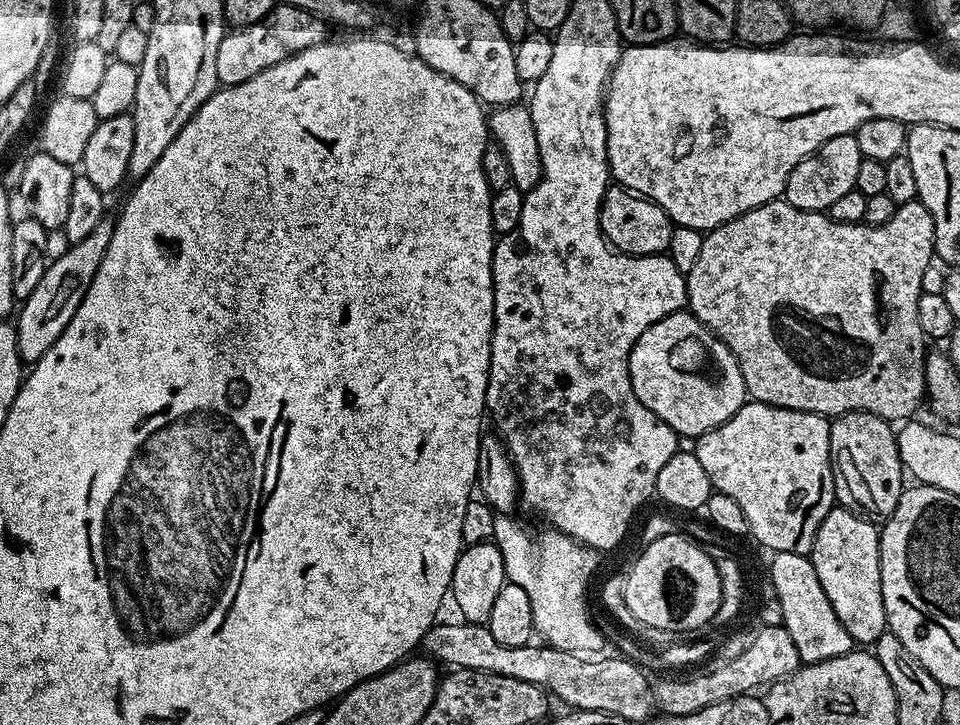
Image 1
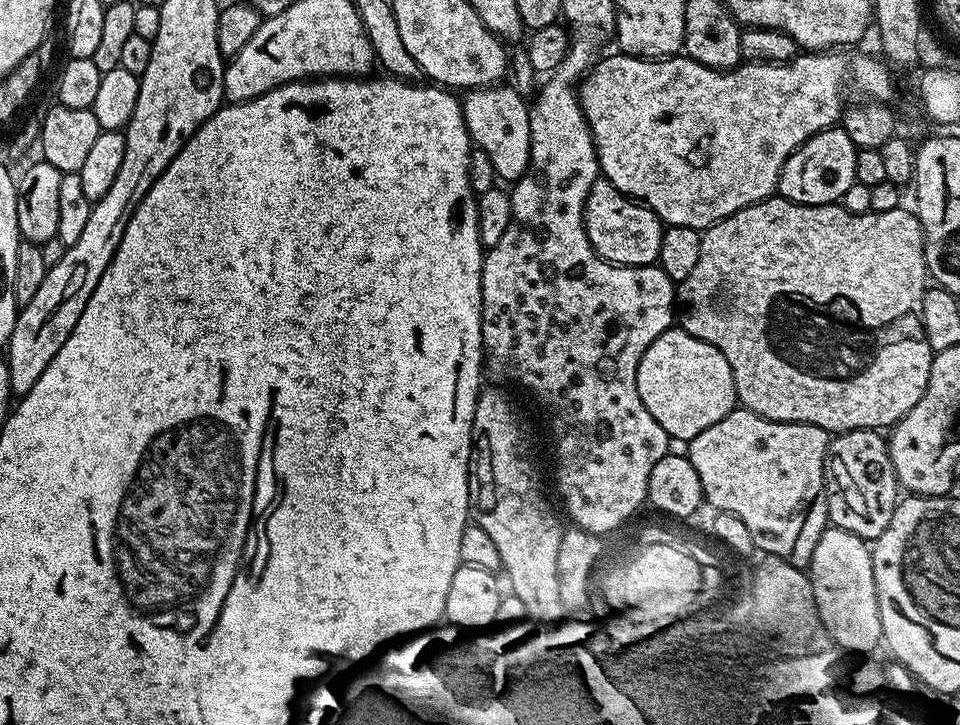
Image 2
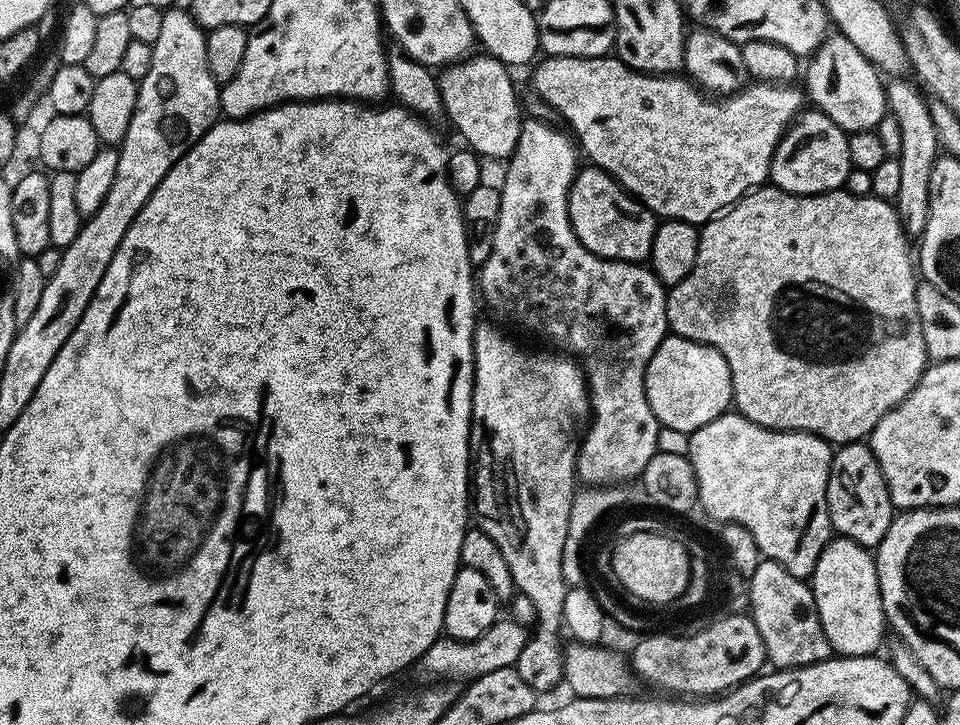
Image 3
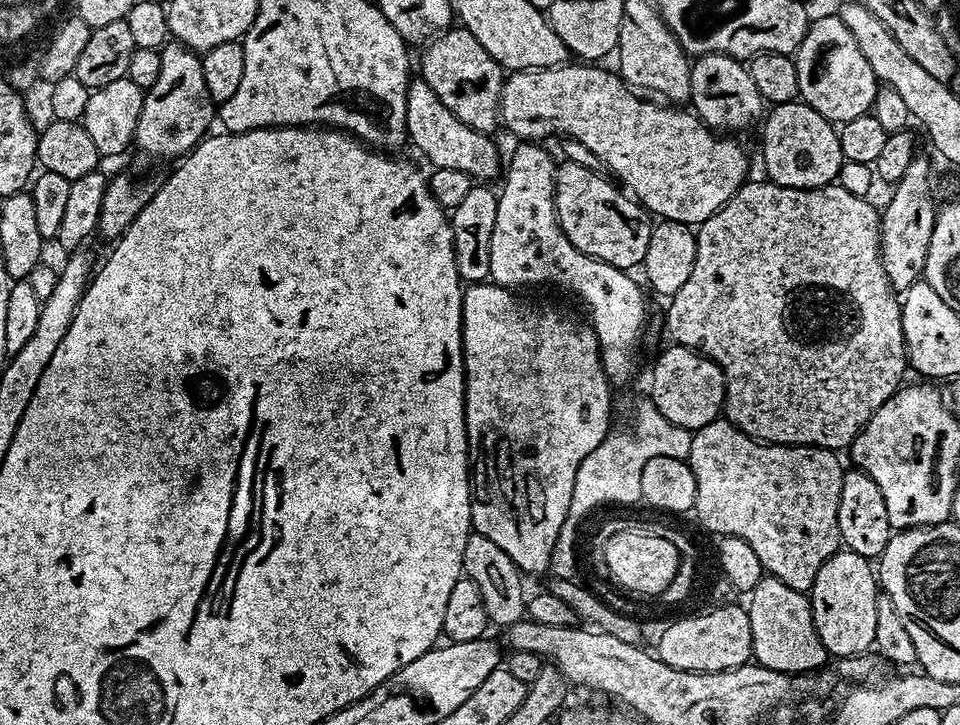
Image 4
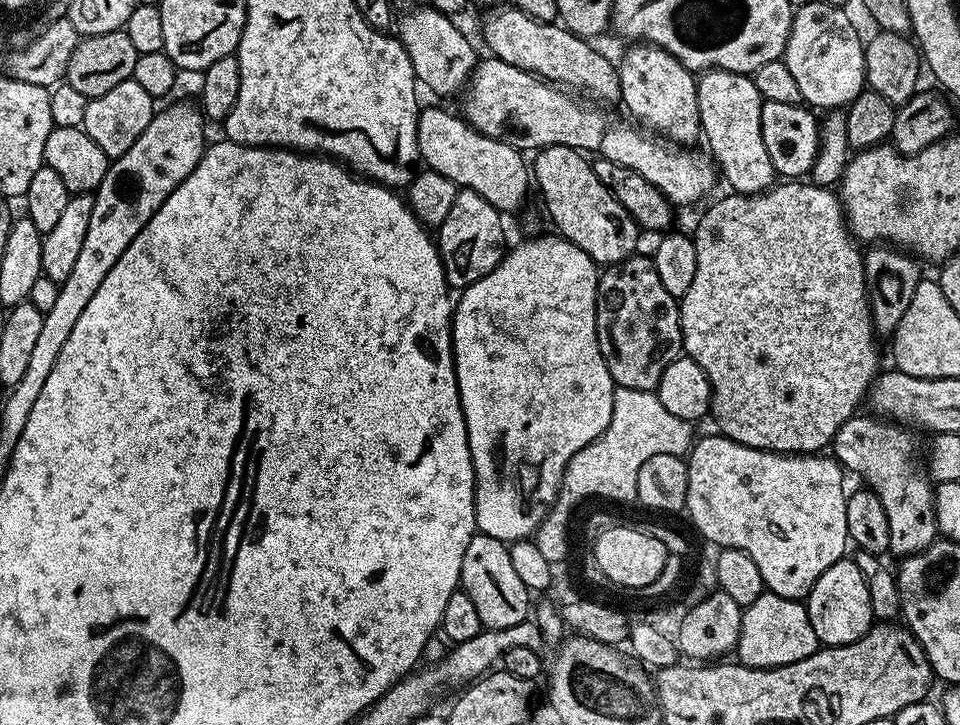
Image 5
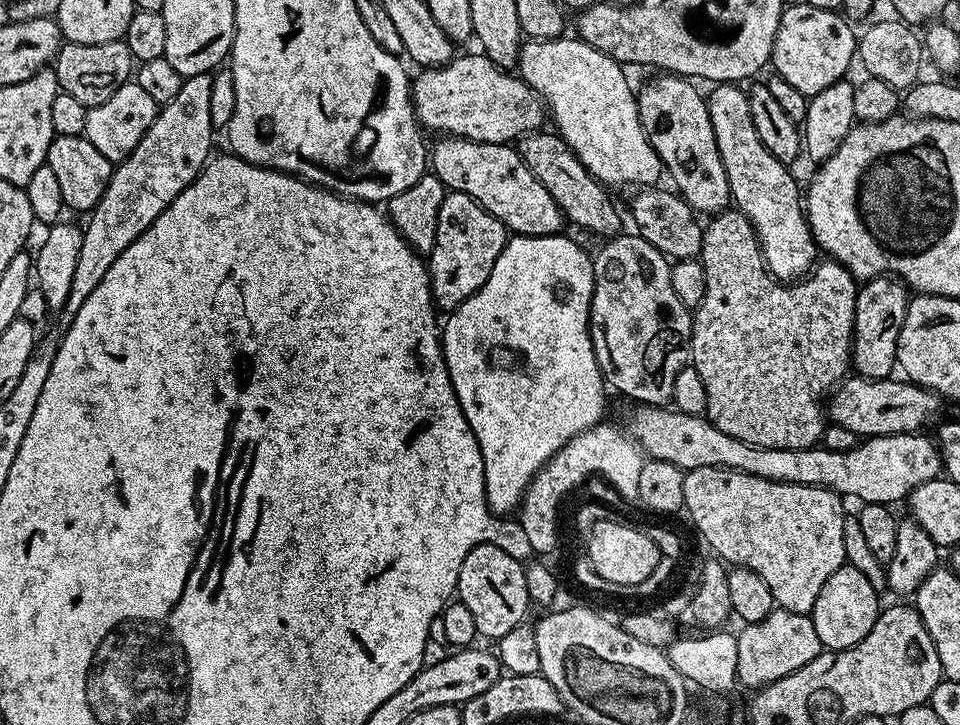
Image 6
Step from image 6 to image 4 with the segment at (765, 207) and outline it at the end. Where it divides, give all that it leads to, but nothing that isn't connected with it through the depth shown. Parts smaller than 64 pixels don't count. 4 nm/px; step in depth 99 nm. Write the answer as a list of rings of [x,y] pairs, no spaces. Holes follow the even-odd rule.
[[[715,52],[695,57],[691,65],[690,108],[707,128],[720,134],[740,134],[736,132],[761,119],[766,101],[758,94],[758,86],[754,86],[754,78],[750,78],[745,61]]]

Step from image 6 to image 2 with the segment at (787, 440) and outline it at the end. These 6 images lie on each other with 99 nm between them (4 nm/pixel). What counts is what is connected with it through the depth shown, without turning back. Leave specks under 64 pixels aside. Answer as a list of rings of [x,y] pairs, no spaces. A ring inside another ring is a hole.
[[[773,194],[766,200],[759,200],[757,204],[746,206],[734,214],[730,214],[725,220],[720,220],[716,224],[711,224],[708,228],[703,229],[701,235],[700,253],[698,260],[694,265],[694,270],[690,271],[685,280],[679,281],[678,284],[678,324],[679,327],[685,328],[694,338],[707,340],[709,344],[715,346],[730,362],[732,373],[734,374],[734,386],[736,387],[737,401],[743,407],[748,408],[754,414],[758,414],[767,420],[774,422],[794,422],[795,424],[817,424],[818,427],[824,428],[829,434],[839,434],[858,430],[859,428],[875,428],[877,430],[888,430],[897,424],[907,412],[914,410],[930,382],[930,366],[932,365],[933,351],[930,342],[926,338],[926,330],[922,322],[922,302],[926,291],[926,283],[929,279],[928,264],[924,261],[924,231],[920,225],[920,219],[917,218],[915,211],[906,210],[907,207],[901,206],[894,210],[885,212],[851,212],[844,208],[843,203],[834,204],[795,204],[793,200],[785,200],[779,194]]]

